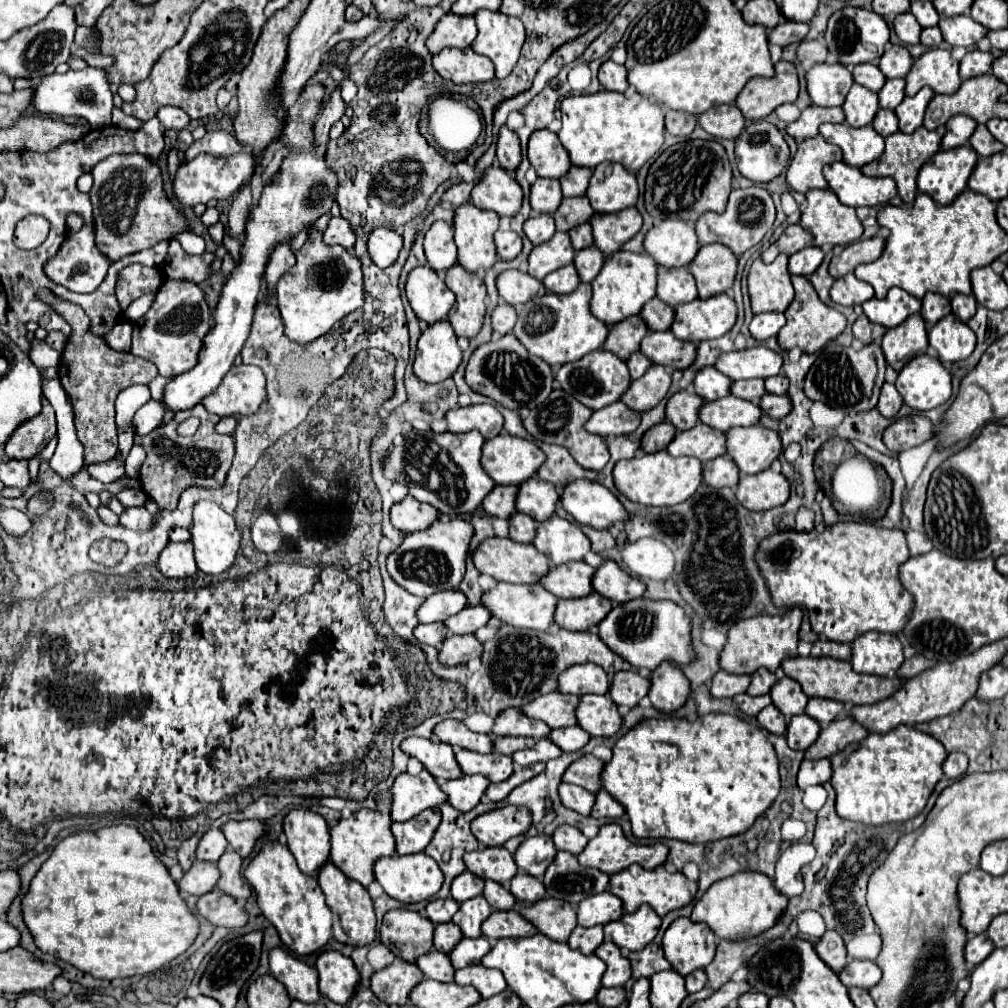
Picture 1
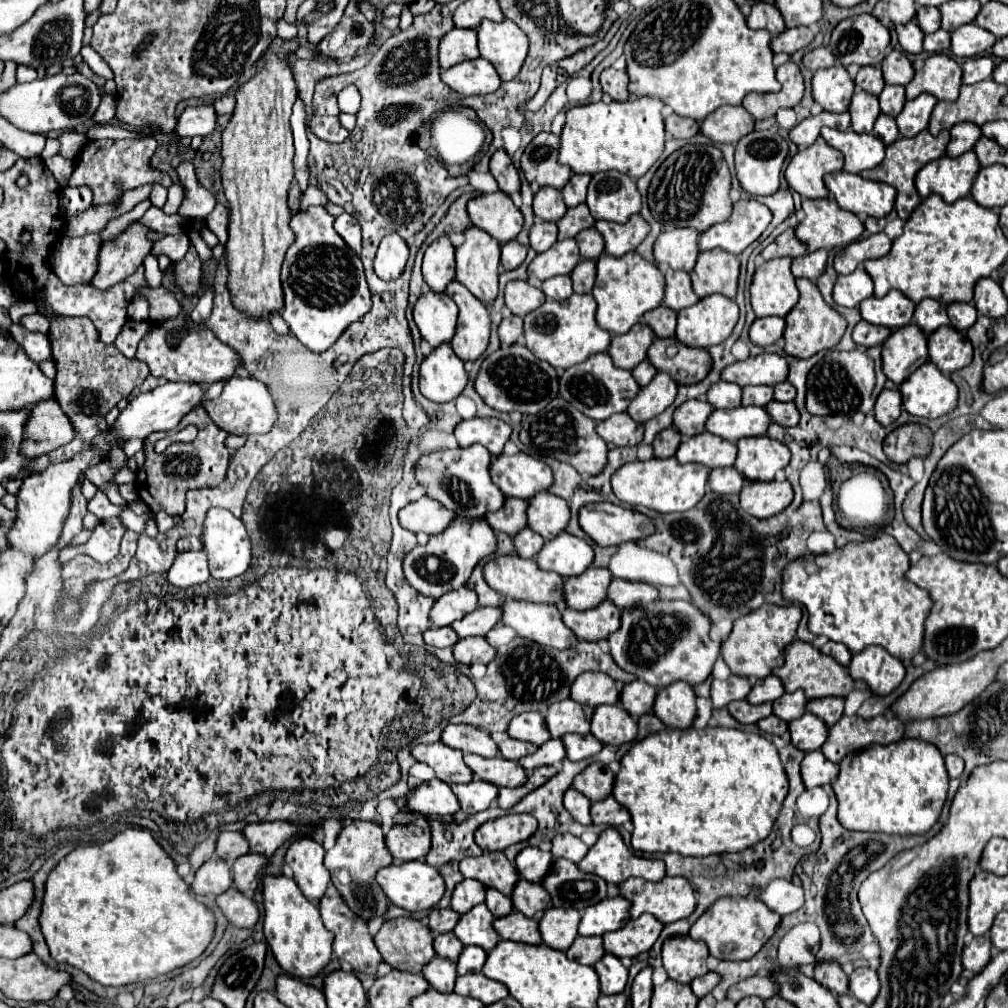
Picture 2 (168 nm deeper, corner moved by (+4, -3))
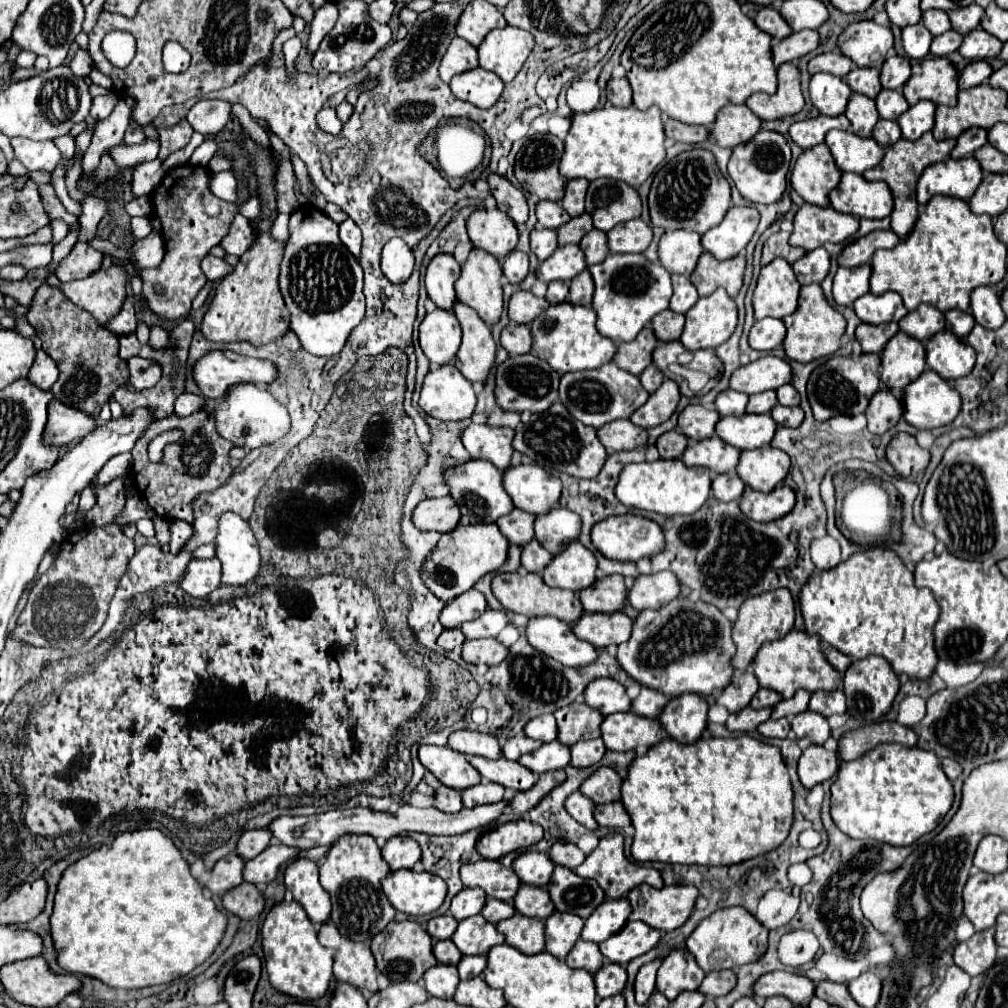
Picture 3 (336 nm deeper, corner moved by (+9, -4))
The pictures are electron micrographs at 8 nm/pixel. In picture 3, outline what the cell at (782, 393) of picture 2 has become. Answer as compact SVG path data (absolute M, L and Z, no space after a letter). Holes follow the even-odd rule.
M785 384L783 388L777 388L777 400L781 406L799 406L799 392L793 384Z

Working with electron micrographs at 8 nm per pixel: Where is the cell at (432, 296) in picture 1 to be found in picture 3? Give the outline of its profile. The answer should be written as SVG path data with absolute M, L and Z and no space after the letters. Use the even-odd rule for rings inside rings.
M433 310L419 326L419 342L423 354L429 358L431 368L449 364L461 344L461 326L453 312Z

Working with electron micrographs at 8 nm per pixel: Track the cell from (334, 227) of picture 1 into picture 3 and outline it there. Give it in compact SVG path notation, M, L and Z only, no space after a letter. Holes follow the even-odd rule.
M347 218L343 224L339 224L339 238L347 246L347 250L355 258L359 258L359 252L361 252L361 232L359 232L359 226L353 220Z

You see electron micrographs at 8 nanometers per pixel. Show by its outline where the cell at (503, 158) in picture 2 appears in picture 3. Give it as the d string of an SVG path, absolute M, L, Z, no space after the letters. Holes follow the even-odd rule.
M491 174L487 178L487 182L489 182L493 198L497 200L497 208L501 212L505 212L517 226L525 224L529 208L527 208L527 200L525 200L523 192L517 190L507 178L497 176L497 174Z

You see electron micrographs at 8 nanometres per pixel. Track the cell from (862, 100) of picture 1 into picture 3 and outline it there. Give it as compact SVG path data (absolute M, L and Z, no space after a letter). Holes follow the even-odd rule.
M851 94L845 116L851 120L851 130L857 136L871 136L877 120L879 120L875 100L871 100L863 94Z

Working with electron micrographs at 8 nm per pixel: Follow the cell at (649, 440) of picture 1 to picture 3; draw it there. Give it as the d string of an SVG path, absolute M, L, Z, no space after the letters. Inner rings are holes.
M671 430L665 432L659 440L657 440L657 450L661 454L661 458L669 460L669 458L681 458L685 448L687 448L687 436L683 436L679 430Z

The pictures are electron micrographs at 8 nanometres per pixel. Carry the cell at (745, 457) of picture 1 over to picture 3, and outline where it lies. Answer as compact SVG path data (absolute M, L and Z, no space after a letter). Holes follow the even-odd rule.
M757 448L751 452L741 452L737 464L739 478L759 492L771 492L791 468L791 460L783 450L777 448Z

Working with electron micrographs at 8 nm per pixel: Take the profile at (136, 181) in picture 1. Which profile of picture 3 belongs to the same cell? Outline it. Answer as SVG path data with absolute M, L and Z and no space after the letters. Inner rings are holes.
M111 266L109 270L97 270L89 278L75 280L71 284L59 282L55 276L47 278L47 284L59 284L65 296L87 310L101 326L119 314L125 294L125 268Z

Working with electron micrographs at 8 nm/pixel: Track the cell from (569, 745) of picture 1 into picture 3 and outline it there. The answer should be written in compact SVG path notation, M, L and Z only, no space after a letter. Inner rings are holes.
M601 738L597 740L589 740L589 742L579 742L579 744L573 744L571 746L571 766L575 768L587 768L587 766L593 766L597 764L603 754L605 754L605 744Z

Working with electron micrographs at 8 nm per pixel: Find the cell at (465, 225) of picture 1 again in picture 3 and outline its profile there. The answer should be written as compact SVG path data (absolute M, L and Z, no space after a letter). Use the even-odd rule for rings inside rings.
M473 248L467 264L461 268L461 278L455 282L457 300L473 308L489 326L497 324L503 312L501 264Z

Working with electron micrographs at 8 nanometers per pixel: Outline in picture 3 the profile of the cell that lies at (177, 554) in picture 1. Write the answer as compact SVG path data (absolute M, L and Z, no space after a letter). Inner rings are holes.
M191 560L187 566L187 576L179 582L181 588L193 598L205 598L221 584L221 562L213 560Z

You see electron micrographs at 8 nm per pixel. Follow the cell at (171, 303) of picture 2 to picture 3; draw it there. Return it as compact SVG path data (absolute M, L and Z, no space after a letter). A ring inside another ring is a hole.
M155 326L155 328L151 328L151 340L149 340L149 344L157 350L157 348L165 348L167 346L167 340L169 340L169 336L167 336L167 332L161 328L161 326Z

